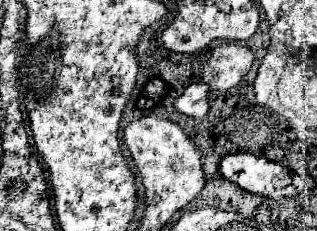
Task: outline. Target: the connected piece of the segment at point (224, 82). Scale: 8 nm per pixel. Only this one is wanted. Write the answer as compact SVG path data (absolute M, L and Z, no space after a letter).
M224 42L212 50L212 56L202 74L202 82L206 82L214 94L228 92L238 86L242 76L250 70L252 60L254 54L246 46Z

